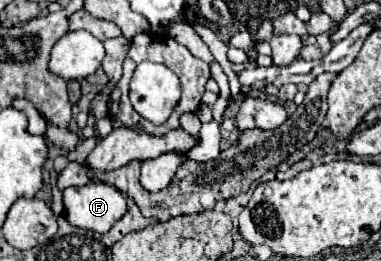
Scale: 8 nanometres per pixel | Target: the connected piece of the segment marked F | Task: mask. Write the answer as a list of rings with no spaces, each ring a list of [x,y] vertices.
[[[90,182],[64,190],[64,214],[76,228],[104,234],[126,214],[126,210],[124,194],[104,182]]]

